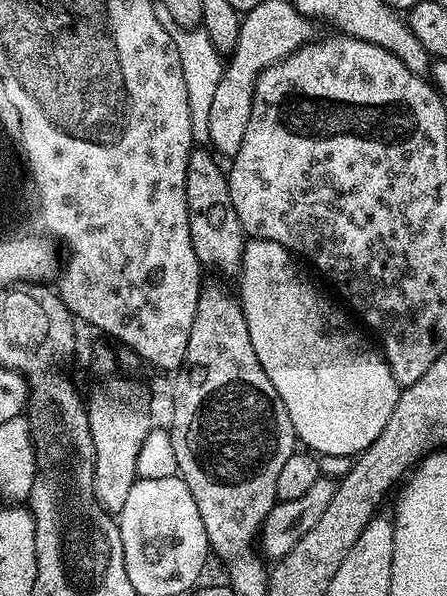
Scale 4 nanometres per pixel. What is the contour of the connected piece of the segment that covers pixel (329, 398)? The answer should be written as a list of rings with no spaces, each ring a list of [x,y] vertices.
[[[247,239],[242,252],[240,303],[248,322],[252,350],[256,350],[256,358],[260,358],[260,366],[264,366],[264,374],[268,374],[272,386],[276,386],[276,394],[280,394],[280,402],[284,402],[288,418],[292,418],[295,437],[301,443],[303,440],[307,444],[303,445],[319,457],[354,458],[372,446],[372,442],[380,438],[380,430],[388,426],[388,418],[392,418],[392,410],[396,410],[400,386],[396,378],[392,378],[386,357],[366,341],[367,333],[355,323],[351,313],[345,307],[337,308],[306,277],[305,270],[295,253],[280,246],[280,242]]]

